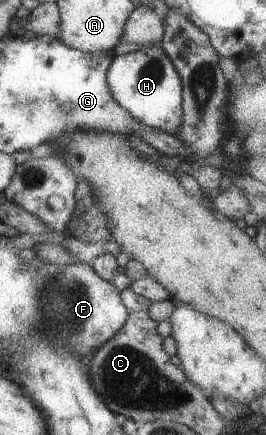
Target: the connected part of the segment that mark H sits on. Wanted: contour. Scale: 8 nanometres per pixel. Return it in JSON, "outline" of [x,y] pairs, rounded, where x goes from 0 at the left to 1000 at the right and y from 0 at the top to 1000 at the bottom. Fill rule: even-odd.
{"outline":[[[541,106],[515,117],[429,126],[402,159],[402,193],[440,239],[556,294],[658,310],[684,283],[684,184],[628,122],[590,106]]]}

